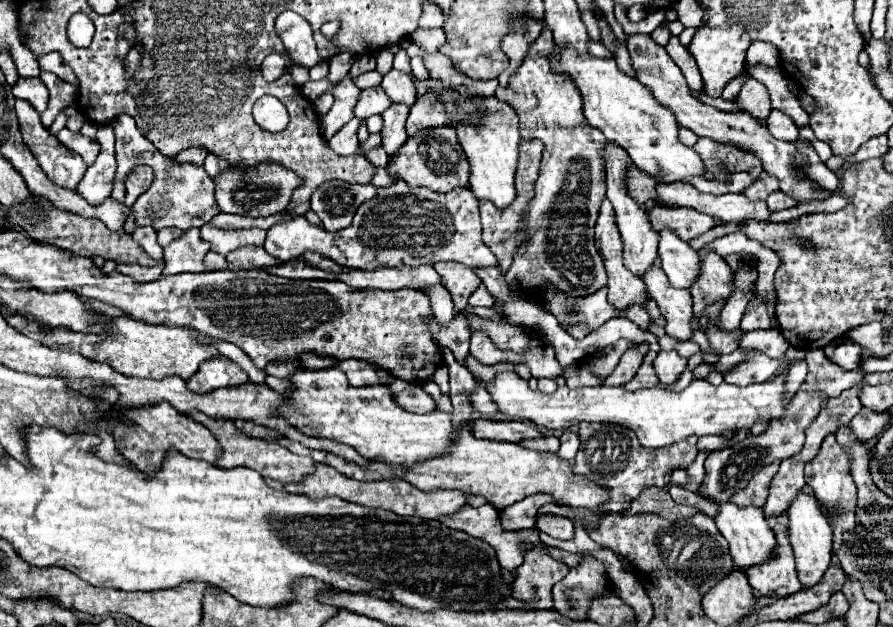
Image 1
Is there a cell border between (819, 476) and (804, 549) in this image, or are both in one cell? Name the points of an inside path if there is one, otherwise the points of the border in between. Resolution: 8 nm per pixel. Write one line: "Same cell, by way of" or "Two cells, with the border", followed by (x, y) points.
Two cells, with the border (806, 485), (810, 487), (810, 489), (812, 489), (815, 498), (817, 499), (817, 502), (819, 502), (819, 504), (823, 507), (823, 510), (825, 511)

